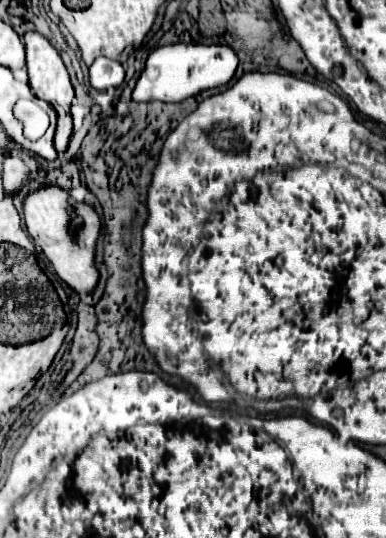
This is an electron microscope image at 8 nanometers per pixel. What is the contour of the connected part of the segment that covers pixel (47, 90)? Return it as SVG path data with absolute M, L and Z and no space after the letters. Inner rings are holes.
M27 32L25 38L25 50L27 50L27 70L29 70L29 86L33 94L45 102L49 102L57 112L57 130L55 130L55 150L65 152L69 148L69 138L73 134L73 116L71 116L71 100L75 98L69 72L59 56L59 52L49 44L47 38L43 38L39 32Z

